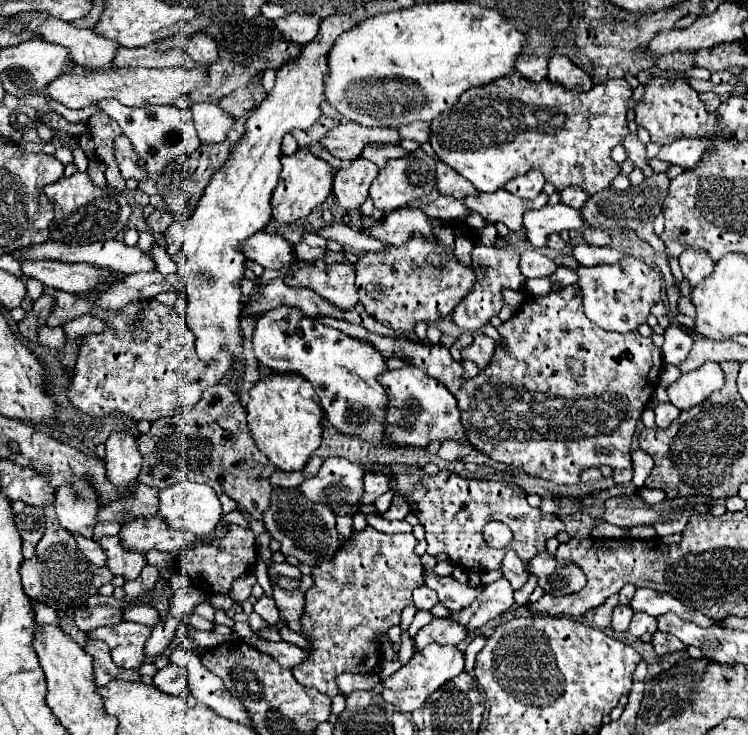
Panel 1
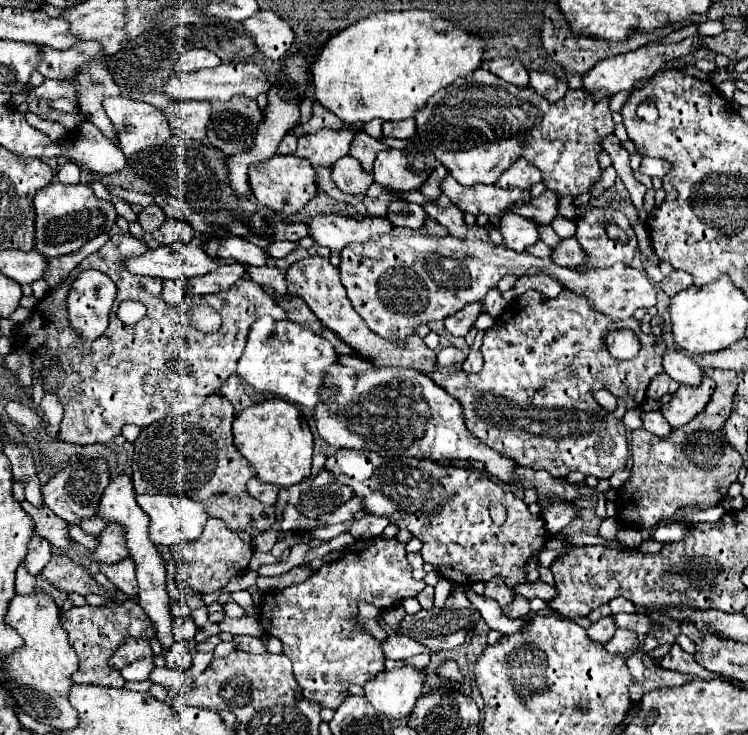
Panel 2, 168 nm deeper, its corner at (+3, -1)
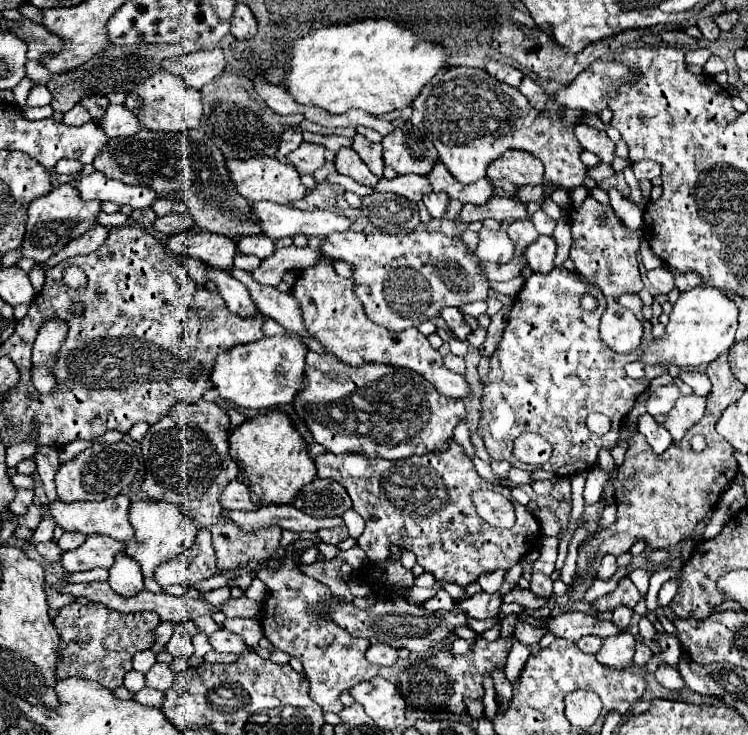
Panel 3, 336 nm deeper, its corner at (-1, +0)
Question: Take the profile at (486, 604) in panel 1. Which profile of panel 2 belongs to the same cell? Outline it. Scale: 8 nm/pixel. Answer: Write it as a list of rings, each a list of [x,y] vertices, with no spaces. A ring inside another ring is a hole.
[[[454,587],[452,595],[448,597],[446,605],[442,609],[432,607],[432,609],[422,609],[416,615],[406,615],[402,621],[402,631],[404,635],[410,635],[412,639],[432,647],[434,651],[442,651],[442,649],[456,649],[458,645],[462,645],[468,637],[468,633],[476,627],[476,623],[480,623],[482,615],[472,609],[472,603],[468,601],[466,593],[462,587]]]

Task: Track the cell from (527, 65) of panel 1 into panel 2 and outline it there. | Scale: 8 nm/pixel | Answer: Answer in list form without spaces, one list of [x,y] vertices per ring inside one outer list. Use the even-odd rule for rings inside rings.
[[[508,57],[506,59],[492,59],[492,61],[488,61],[488,71],[492,71],[500,79],[504,79],[512,85],[518,85],[518,87],[526,87],[530,81],[528,69],[518,59],[508,59]]]

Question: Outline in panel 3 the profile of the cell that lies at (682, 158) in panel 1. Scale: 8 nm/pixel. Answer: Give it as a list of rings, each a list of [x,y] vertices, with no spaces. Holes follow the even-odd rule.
[[[640,160],[632,168],[634,168],[634,176],[638,180],[652,180],[652,178],[660,176],[660,166],[652,160]]]

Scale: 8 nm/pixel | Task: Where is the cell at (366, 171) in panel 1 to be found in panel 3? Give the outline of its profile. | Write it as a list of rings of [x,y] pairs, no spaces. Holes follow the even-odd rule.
[[[340,148],[336,152],[334,164],[340,174],[354,178],[358,184],[376,186],[376,182],[378,182],[378,178],[368,170],[368,166],[360,160],[360,156],[352,148]]]

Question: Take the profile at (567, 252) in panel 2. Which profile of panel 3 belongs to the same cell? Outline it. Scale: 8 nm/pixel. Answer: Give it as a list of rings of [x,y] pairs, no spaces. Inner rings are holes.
[[[538,236],[538,240],[524,250],[524,256],[534,272],[550,272],[554,268],[554,256],[556,256],[554,238]]]

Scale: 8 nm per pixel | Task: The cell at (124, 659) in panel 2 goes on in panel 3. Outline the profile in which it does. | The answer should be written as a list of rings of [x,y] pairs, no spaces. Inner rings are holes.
[[[150,650],[140,652],[140,654],[136,654],[136,658],[134,658],[134,670],[142,672],[142,674],[146,674],[154,664],[156,664],[156,654],[152,654]]]

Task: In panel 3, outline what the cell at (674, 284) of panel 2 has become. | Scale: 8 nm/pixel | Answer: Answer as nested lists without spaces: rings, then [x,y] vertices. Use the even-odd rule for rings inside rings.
[[[666,268],[650,270],[646,276],[648,276],[650,284],[652,284],[658,292],[662,292],[662,294],[668,294],[668,292],[674,288],[674,278],[672,278],[672,274],[670,274]]]

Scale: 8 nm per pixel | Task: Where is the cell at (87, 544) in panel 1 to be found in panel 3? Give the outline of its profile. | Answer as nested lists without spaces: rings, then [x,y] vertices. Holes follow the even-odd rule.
[[[16,490],[16,496],[10,504],[14,514],[24,514],[24,510],[28,510],[28,506],[32,504],[32,490]]]

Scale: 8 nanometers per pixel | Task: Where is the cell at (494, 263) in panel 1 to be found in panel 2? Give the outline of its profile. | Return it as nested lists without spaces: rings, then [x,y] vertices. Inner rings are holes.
[[[482,301],[470,303],[470,305],[466,305],[464,309],[460,309],[456,315],[448,317],[448,319],[444,321],[444,325],[446,325],[446,329],[448,329],[452,335],[462,335],[462,337],[464,337],[464,335],[472,329],[476,317],[478,317],[482,311],[484,311]]]

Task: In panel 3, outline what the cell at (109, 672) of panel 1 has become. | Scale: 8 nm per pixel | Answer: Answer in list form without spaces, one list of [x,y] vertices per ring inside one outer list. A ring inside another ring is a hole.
[[[72,602],[58,610],[58,616],[52,620],[60,644],[58,644],[58,664],[56,664],[56,678],[88,678],[100,682],[108,690],[116,690],[122,686],[124,674],[132,670],[132,658],[140,650],[148,650],[152,642],[152,630],[160,618],[152,612],[136,612],[136,614],[122,614],[100,606],[98,602],[78,604]]]

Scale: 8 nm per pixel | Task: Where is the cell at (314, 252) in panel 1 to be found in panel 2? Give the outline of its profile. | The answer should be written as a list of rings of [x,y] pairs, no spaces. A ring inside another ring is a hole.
[[[276,241],[276,243],[272,243],[272,245],[268,247],[268,255],[274,257],[274,259],[286,257],[286,255],[290,255],[292,251],[296,251],[298,247],[300,247],[300,245],[294,243],[294,241]]]

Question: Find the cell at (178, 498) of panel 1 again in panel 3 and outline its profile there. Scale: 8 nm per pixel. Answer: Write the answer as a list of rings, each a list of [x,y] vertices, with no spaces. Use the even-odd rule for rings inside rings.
[[[144,500],[134,502],[130,506],[128,522],[134,528],[134,538],[124,544],[124,552],[136,562],[140,562],[142,574],[150,578],[154,576],[156,566],[188,550],[196,536],[196,526],[192,526],[192,522],[176,506],[168,502],[144,502]]]

